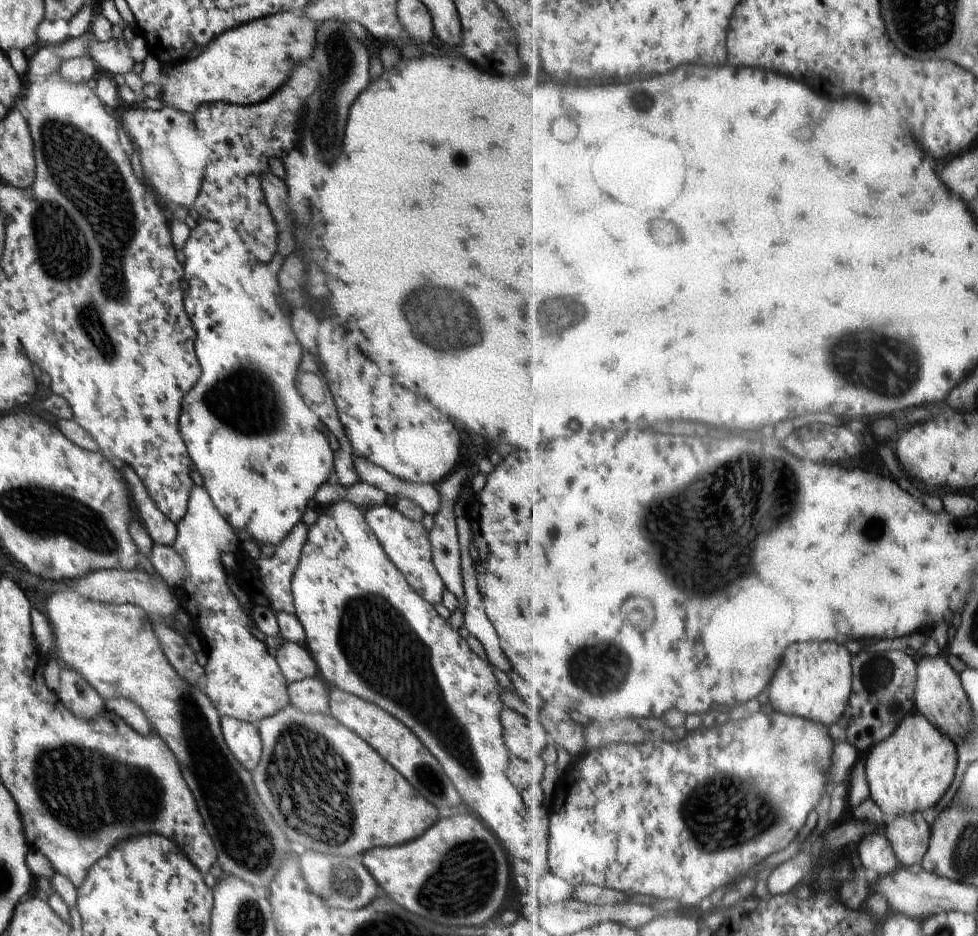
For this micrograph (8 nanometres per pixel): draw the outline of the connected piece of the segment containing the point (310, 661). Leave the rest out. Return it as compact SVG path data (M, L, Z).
M276 636L280 642L276 660L282 674L288 682L296 682L305 678L314 678L318 674L318 667L306 646L300 646L294 642L288 642L284 636Z

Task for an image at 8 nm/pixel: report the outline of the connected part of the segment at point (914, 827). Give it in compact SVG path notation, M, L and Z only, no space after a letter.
M922 812L888 819L886 834L902 866L923 864L930 850L932 828Z

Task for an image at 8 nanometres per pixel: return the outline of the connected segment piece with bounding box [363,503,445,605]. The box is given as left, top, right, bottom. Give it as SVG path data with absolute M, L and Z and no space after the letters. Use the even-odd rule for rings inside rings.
M388 503L367 506L363 508L363 513L386 556L402 573L408 584L418 593L418 596L422 596L431 605L441 602L445 586L435 569L429 532L422 526L422 523L410 520Z

